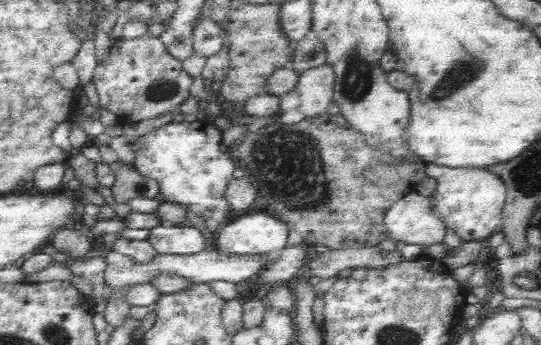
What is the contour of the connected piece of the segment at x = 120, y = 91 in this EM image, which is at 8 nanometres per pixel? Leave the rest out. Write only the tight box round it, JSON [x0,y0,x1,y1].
[92,33,193,128]

